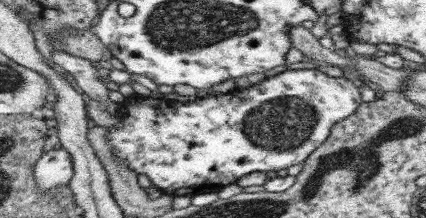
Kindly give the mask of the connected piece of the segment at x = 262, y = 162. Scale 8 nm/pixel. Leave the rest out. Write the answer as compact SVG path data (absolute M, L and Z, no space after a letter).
M295 69L293 71L281 72L273 77L265 78L253 86L247 88L235 88L230 92L216 95L215 93L207 94L201 98L196 98L191 102L174 102L173 100L166 100L165 98L151 98L149 96L135 96L127 97L119 105L120 124L111 127L109 130L109 143L113 147L113 153L125 163L129 165L135 173L139 175L146 175L148 179L157 187L164 190L165 194L176 195L201 195L201 193L215 193L231 183L237 183L241 177L251 175L255 171L279 171L279 169L289 169L293 165L304 163L315 150L318 150L331 137L331 130L334 129L335 124L343 121L343 119L353 115L363 103L361 97L361 88L357 87L353 81L345 79L345 77L331 77L323 71L318 69Z

